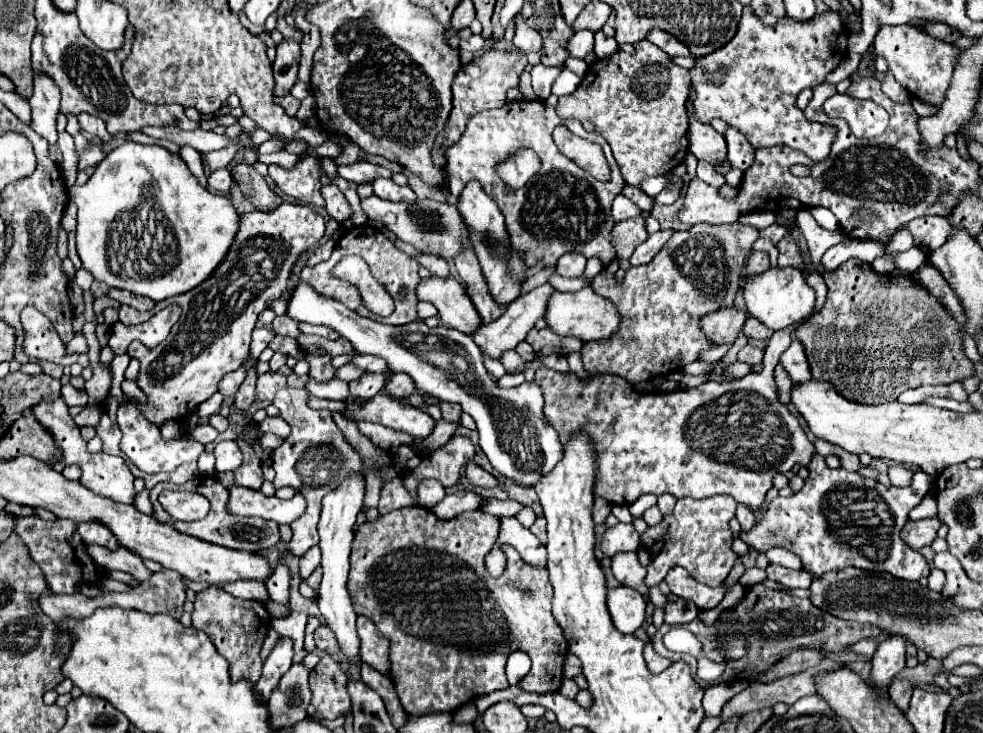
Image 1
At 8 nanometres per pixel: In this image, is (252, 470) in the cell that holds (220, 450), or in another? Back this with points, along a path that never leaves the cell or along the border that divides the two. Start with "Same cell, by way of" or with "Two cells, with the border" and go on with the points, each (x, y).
Two cells, with the border (234, 472), (237, 471), (237, 469), (243, 464), (243, 452), (240, 450), (240, 447), (238, 446), (238, 443), (236, 441)

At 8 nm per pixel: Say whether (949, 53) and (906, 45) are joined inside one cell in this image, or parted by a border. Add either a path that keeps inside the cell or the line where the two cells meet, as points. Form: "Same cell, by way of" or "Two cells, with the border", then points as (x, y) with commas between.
Same cell, by way of (928, 61)

